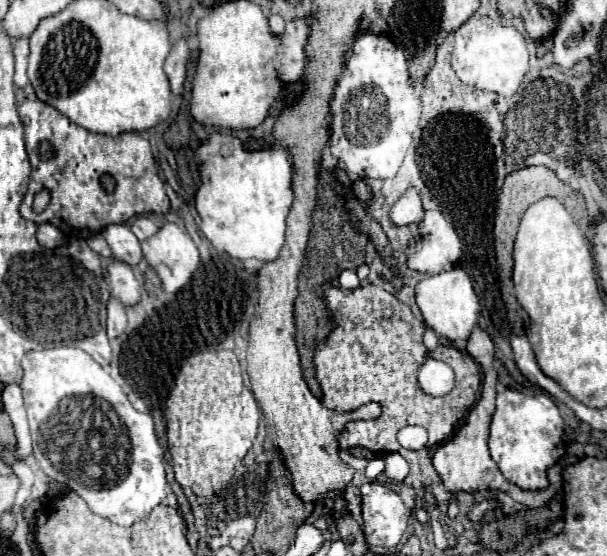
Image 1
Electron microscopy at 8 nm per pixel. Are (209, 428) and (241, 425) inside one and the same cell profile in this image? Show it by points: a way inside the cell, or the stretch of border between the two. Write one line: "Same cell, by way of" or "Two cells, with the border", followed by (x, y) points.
Same cell, by way of (225, 427)

